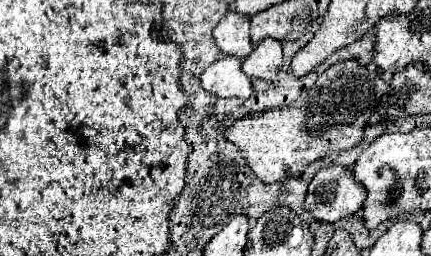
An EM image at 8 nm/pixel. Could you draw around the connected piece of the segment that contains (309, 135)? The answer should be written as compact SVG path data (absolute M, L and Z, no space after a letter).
M353 59L339 61L339 63L331 65L323 75L319 75L317 83L311 89L307 89L297 101L293 101L291 105L285 105L285 107L271 109L261 115L251 115L251 117L243 117L243 119L235 121L233 127L225 133L225 139L231 141L233 145L237 145L245 165L249 165L249 169L257 175L259 181L279 183L289 177L299 177L303 173L303 169L307 169L307 165L311 165L331 153L351 149L361 141L365 123L373 115L377 101L389 93L389 83L381 81L379 75L381 75L381 71L377 71L373 65L359 65Z

